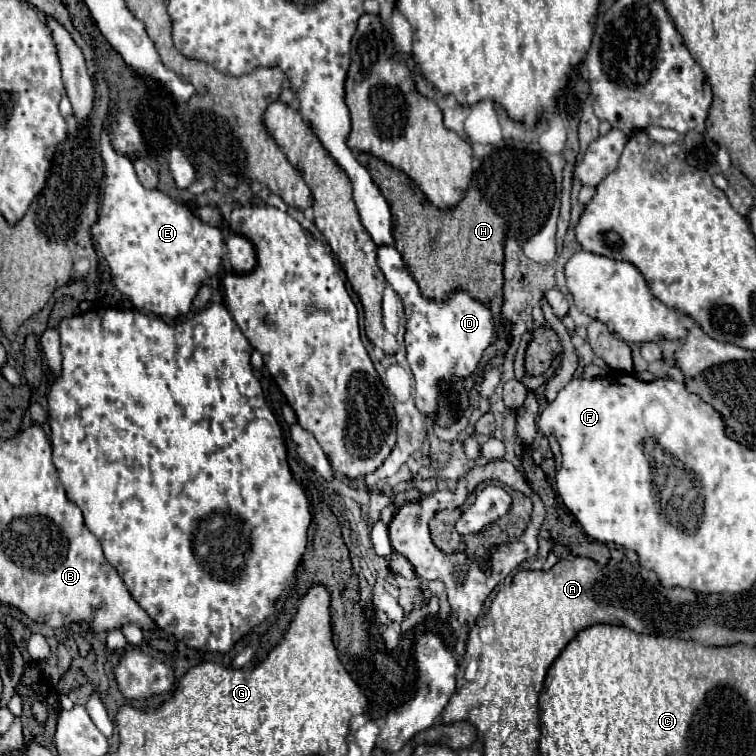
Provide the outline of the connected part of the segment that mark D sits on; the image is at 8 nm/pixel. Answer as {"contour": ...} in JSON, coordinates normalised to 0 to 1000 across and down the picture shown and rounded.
{"contour":[[[501,327],[499,348],[512,374],[530,393],[536,406],[536,419],[538,419],[536,462],[538,462],[538,478],[549,496],[549,536],[562,549],[575,546],[581,541],[581,525],[583,525],[581,507],[583,504],[604,507],[620,499],[631,488],[642,462],[660,448],[655,419],[642,401],[626,396],[612,382],[602,382],[599,388],[591,390],[591,396],[583,398],[562,396],[546,364],[541,361],[541,353],[536,351],[533,340],[522,327]]]}

